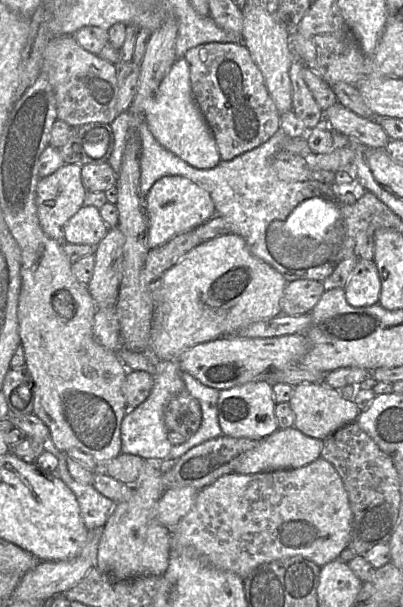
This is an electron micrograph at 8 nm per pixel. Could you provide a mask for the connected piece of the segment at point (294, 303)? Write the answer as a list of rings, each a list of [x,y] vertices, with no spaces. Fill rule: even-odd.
[[[321,281],[288,282],[282,298],[282,313],[288,316],[310,313],[326,290],[325,283]]]

